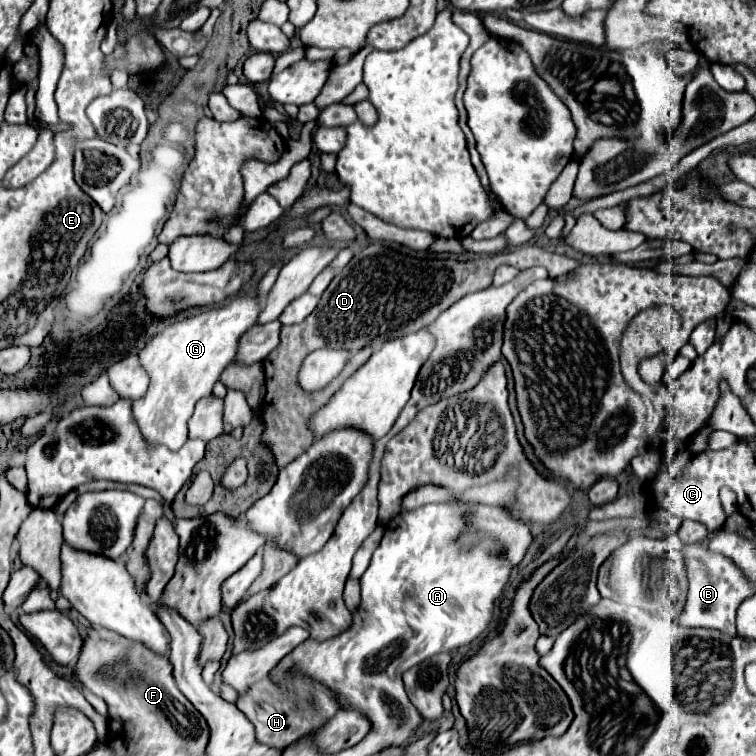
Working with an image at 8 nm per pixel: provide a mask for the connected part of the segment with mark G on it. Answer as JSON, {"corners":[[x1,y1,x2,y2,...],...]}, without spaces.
{"corners":[[250,292,250,294,244,294,244,296,232,298,222,308,220,306,206,308,206,310,200,310,200,314,192,316,192,318,182,318,182,320,174,318,174,320,168,322,164,332,160,332,158,336,154,336,146,344,146,348,138,354,138,360,140,360,140,366,148,372,150,386,148,386,148,392,142,398,132,402,132,414,134,414,134,420,136,420,136,424,138,424,138,428,140,428,148,446,164,444,164,446,176,448,176,446,184,444,184,440,188,438,186,422,190,420,190,416,194,412,194,404,200,398,212,394,212,386,216,384,222,370,232,362,232,358,236,354,240,336,250,326,256,324,258,314,260,314,260,304,258,304,254,292]]}

